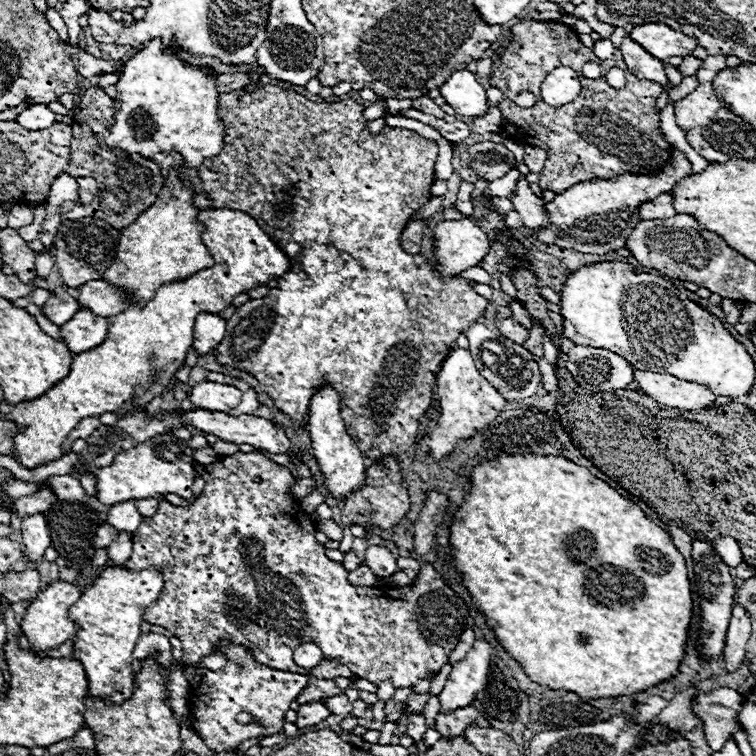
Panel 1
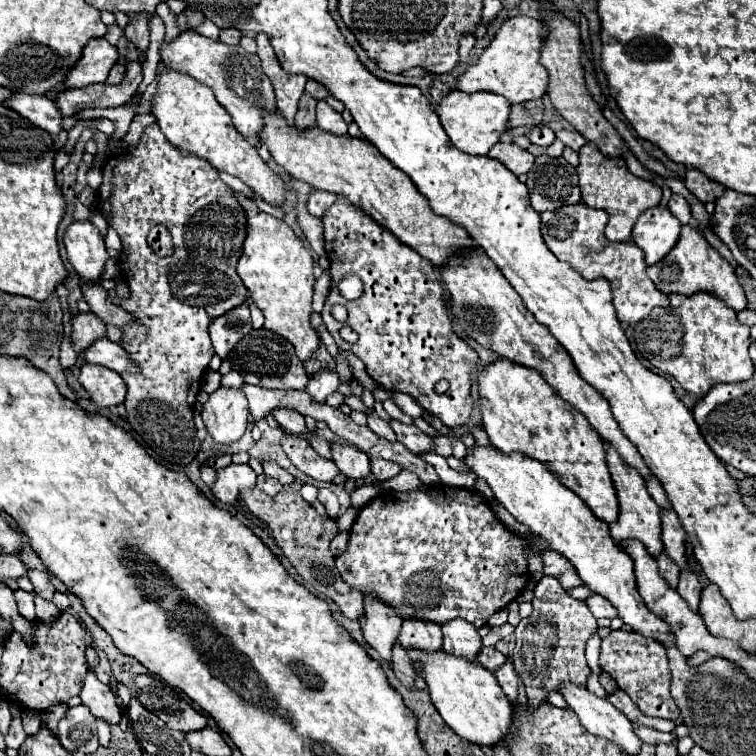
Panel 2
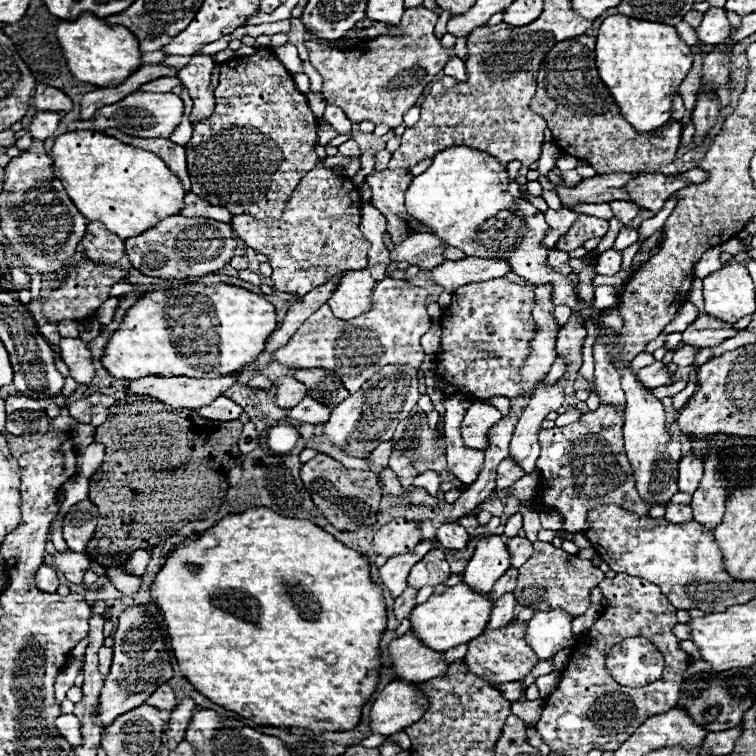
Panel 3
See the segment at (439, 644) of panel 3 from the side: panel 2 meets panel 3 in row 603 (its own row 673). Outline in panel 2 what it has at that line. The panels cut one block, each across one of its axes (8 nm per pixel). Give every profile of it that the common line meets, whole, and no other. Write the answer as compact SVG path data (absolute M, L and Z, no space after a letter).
M444 650L434 656L426 656L420 652L408 652L412 662L420 662L424 666L424 680L430 688L430 696L434 706L438 708L444 722L462 738L476 746L496 746L506 740L514 726L514 706L506 700L506 694L496 682L492 672L486 672L480 664L466 664L466 660L454 660L454 656Z

